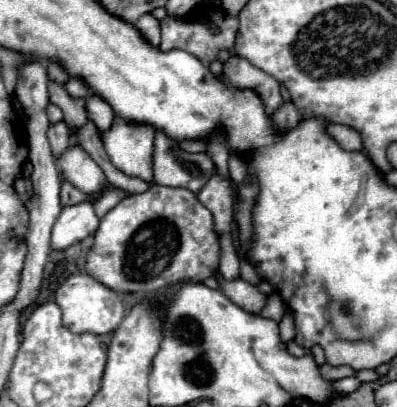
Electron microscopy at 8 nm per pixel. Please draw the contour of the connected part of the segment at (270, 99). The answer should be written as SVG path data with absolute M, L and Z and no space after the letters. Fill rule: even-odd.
M232 56L224 64L222 76L224 76L224 82L230 84L232 88L254 90L262 98L264 110L268 116L272 116L274 110L284 102L282 94L280 94L280 84L274 82L274 78L270 74L258 70L256 66L252 66L248 60L244 60L240 56ZM274 84L276 84L276 90L274 90Z

